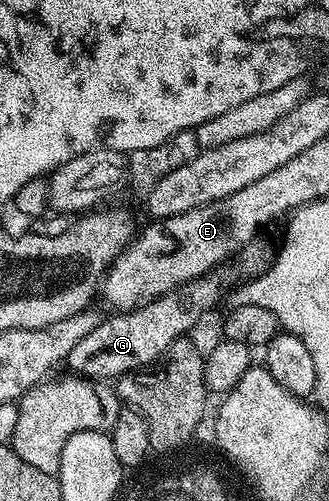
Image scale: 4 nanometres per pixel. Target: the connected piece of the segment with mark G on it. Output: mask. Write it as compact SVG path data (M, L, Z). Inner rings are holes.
M253 241L241 247L230 265L207 271L202 277L183 283L175 291L152 299L135 311L112 313L109 319L101 318L95 329L82 337L69 353L67 370L86 379L112 381L127 375L129 371L138 371L155 363L173 341L185 338L191 332L188 330L223 297L228 286L231 288L241 277L260 275L268 268L274 258L274 251L260 242Z

